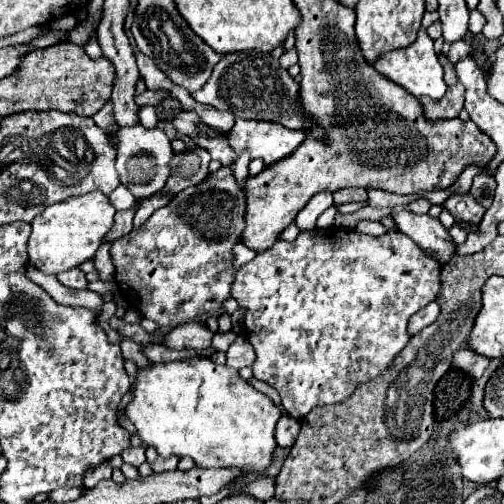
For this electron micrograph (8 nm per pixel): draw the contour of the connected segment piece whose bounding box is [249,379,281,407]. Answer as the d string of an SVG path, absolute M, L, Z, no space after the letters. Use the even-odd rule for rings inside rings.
M251 379L249 380L249 383L258 391L263 392L264 394L267 394L277 406L281 406L281 398L278 394L278 392L271 386L269 386L265 382L261 382L257 379Z

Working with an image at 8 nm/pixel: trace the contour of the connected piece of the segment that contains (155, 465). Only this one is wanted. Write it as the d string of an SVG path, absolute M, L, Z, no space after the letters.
M147 448L147 462L151 464L151 468L155 472L163 472L163 470L173 470L177 464L177 458L171 460L163 460L161 456L157 456L157 452L153 448Z

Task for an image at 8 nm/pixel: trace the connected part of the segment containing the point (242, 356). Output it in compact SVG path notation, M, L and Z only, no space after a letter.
M239 334L237 340L227 350L227 366L235 368L235 370L239 370L243 366L251 366L253 356L255 356L255 352L253 352L253 346L249 344L247 336Z

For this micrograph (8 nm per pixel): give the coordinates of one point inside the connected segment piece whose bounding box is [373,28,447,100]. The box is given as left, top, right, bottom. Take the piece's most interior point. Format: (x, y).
(416, 68)

